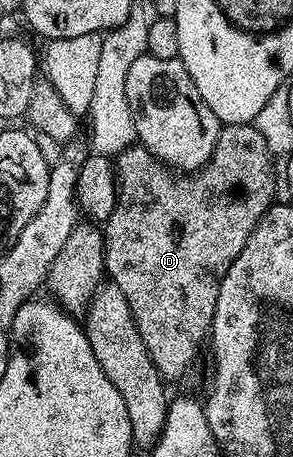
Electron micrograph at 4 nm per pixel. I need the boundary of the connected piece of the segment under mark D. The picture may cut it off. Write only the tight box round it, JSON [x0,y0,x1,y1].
[103,123,277,382]

